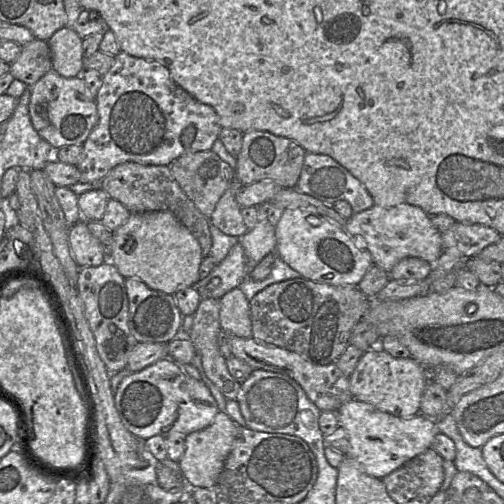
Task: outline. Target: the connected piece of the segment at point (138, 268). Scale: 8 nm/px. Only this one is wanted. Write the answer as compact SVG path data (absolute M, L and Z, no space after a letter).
M169 211L131 213L129 218L113 231L113 248L108 259L124 278L138 278L149 288L166 294L194 286L199 279L203 259L201 246L193 234Z

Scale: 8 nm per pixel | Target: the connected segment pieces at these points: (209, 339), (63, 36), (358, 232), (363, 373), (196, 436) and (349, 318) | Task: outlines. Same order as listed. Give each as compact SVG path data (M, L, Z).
M202 299L192 321L189 339L201 357L206 376L226 399L237 401L238 383L229 373L226 358L219 350L219 339L224 333L220 326L220 299Z
M73 28L57 30L47 43L54 71L65 78L81 76L84 71L82 39Z
M410 204L393 207L373 207L354 213L347 220L345 231L356 240L356 247L367 249L373 265L389 274L391 269L407 257L420 258L434 264L443 252L441 233L432 225L430 216L421 208Z
M381 338L364 352L349 377L353 399L369 403L376 409L400 418L420 413L420 403L427 384L427 369L412 357L395 358L382 348Z
M219 411L212 423L203 430L186 435L185 451L179 460L181 473L190 488L215 488L225 460L238 437L238 424L226 412Z
M303 277L285 280L269 285L251 299L252 337L294 351L319 365L335 363L369 306L370 297L358 286L331 285Z

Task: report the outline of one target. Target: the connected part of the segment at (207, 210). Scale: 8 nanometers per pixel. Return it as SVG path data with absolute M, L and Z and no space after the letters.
M212 150L186 152L174 160L169 167L183 192L207 218L210 218L216 204L236 179L235 170Z

